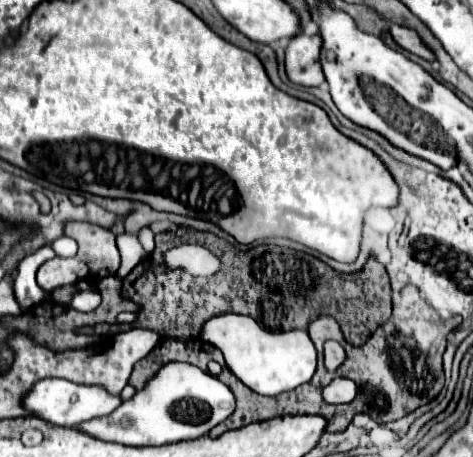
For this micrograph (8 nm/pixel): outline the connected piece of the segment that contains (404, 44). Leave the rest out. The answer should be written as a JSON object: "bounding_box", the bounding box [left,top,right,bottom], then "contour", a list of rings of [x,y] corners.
{"bounding_box":[391,24,437,62],"contour":[[[391,24],[391,36],[393,36],[393,40],[403,48],[403,50],[407,50],[407,52],[411,52],[411,54],[415,54],[415,56],[419,56],[419,58],[423,58],[423,60],[427,60],[427,62],[435,62],[437,58],[435,58],[435,54],[423,44],[423,40],[419,38],[419,34],[415,32],[415,30],[411,30],[411,28],[401,28],[401,26],[397,26],[397,24]]]}

